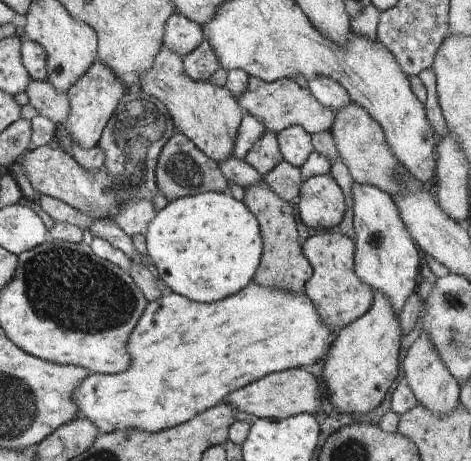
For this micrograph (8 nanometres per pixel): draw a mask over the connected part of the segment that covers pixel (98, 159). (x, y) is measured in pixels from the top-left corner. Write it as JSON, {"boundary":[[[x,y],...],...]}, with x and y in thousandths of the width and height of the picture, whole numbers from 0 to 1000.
{"boundary":[[[208,126],[193,150],[142,197],[149,249],[136,273],[153,302],[157,345],[166,347],[187,371],[221,362],[225,336],[208,310],[219,297],[227,267],[242,254],[253,223],[261,219],[272,195],[272,184],[219,130]]]}

